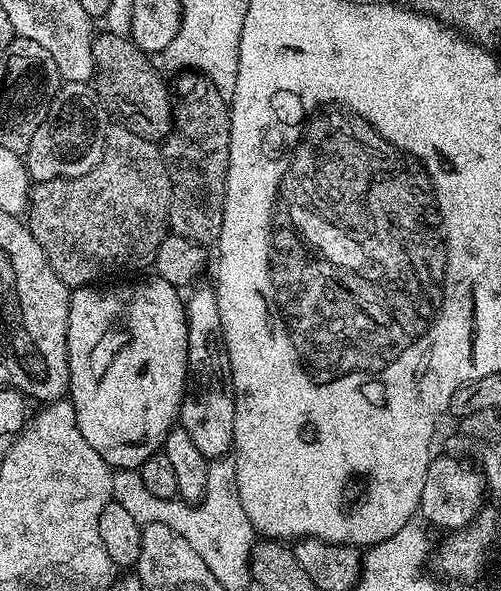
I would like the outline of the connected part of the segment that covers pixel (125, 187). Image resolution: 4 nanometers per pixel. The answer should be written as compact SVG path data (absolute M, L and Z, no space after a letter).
M110 125L105 134L103 157L91 173L74 179L56 179L33 183L29 192L27 226L39 241L55 277L70 289L87 287L105 281L108 275L125 277L128 271L152 268L155 253L170 234L169 210L171 209L171 181L161 156L160 146L150 139L131 133L131 129Z

